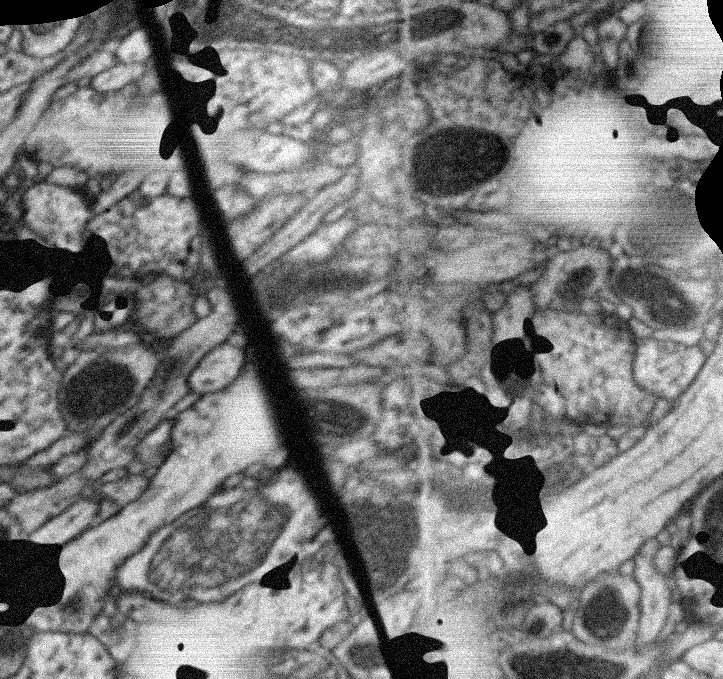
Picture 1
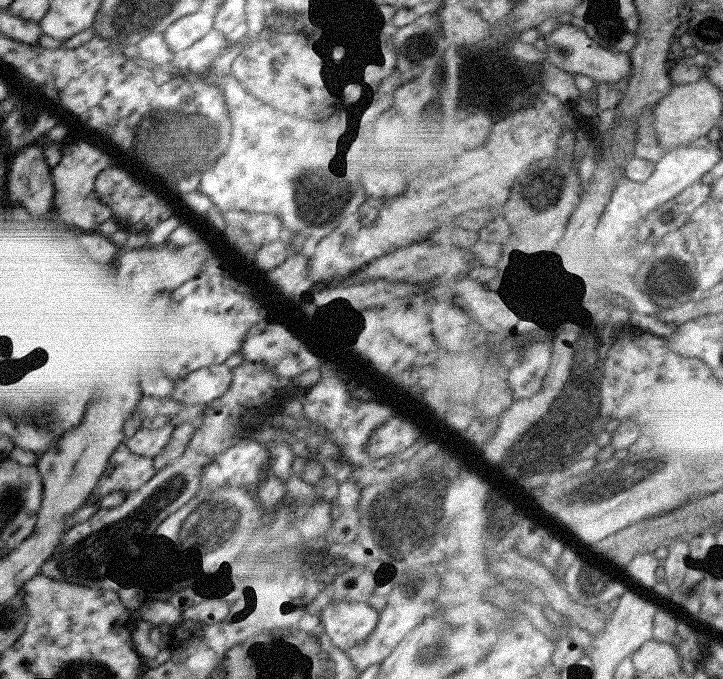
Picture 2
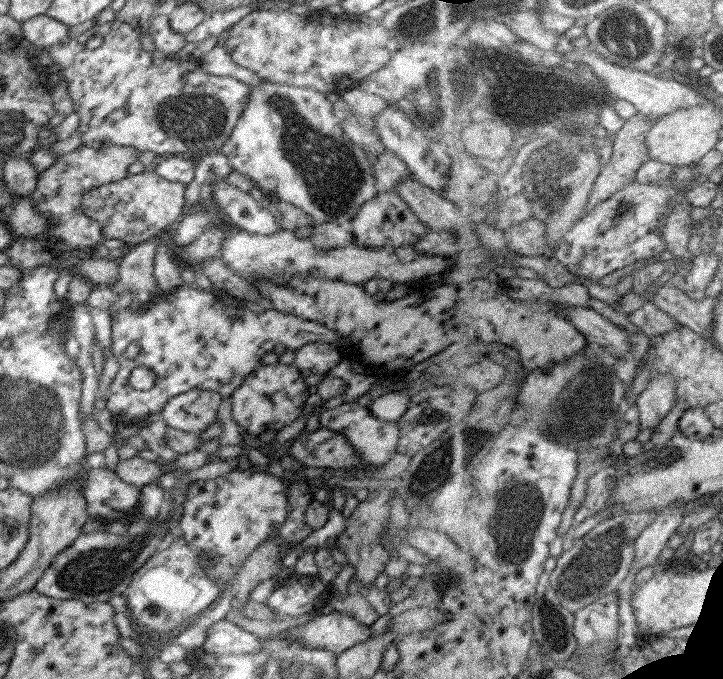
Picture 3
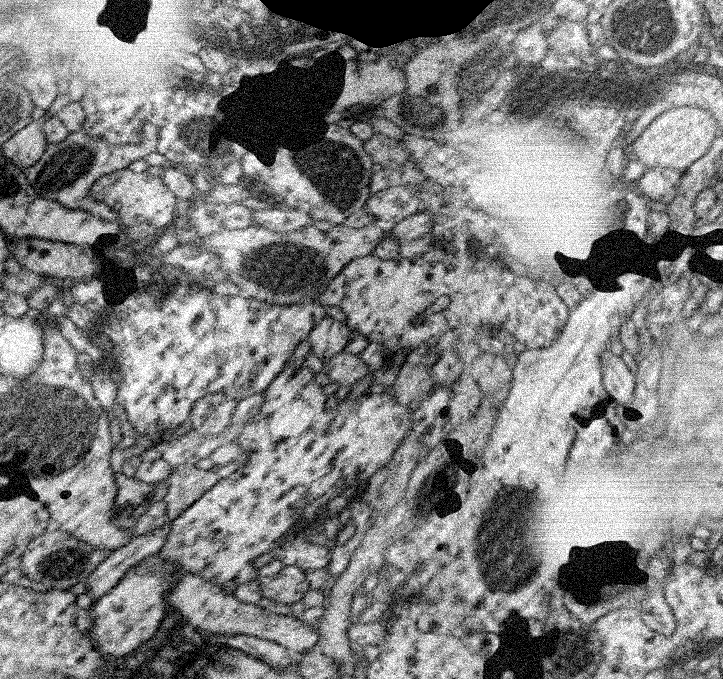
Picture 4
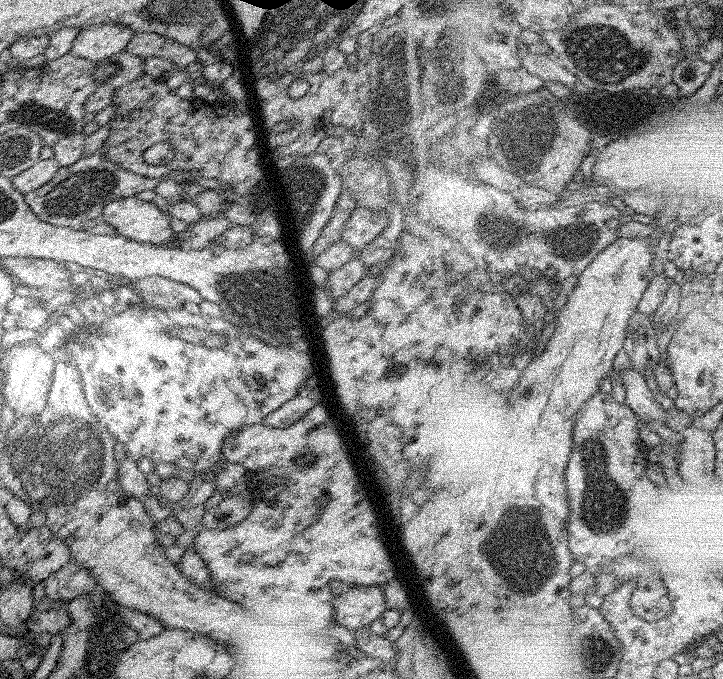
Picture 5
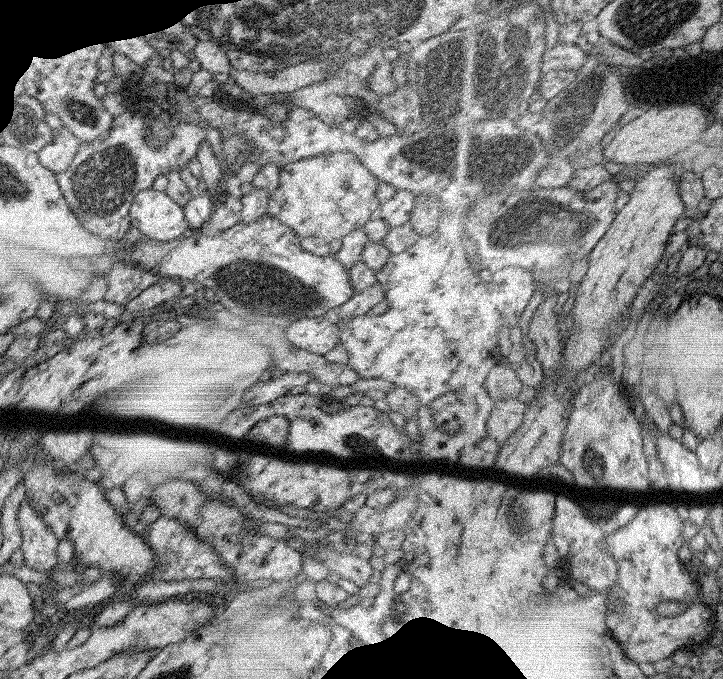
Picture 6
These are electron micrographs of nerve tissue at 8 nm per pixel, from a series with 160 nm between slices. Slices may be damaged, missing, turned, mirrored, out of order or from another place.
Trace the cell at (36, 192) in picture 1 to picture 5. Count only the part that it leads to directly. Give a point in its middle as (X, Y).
(70, 199)

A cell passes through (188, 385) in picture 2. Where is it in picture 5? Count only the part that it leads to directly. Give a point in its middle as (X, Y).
(323, 526)

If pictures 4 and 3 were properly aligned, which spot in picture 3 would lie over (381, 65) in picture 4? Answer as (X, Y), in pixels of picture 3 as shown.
(377, 35)

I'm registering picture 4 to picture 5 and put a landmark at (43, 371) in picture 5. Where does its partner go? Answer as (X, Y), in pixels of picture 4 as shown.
(39, 354)

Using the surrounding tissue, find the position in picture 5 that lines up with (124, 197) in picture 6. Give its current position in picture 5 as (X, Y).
(100, 205)

